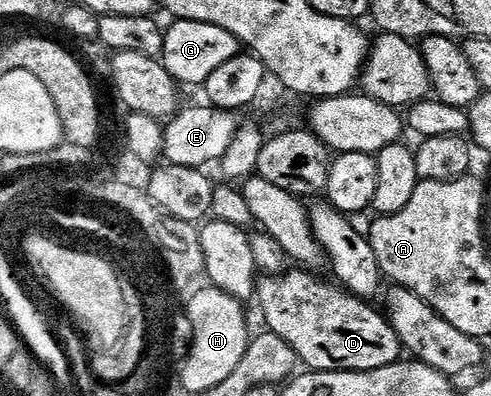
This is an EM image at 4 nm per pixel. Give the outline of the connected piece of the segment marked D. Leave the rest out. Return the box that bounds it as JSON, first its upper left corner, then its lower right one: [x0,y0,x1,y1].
[255,268,403,372]

